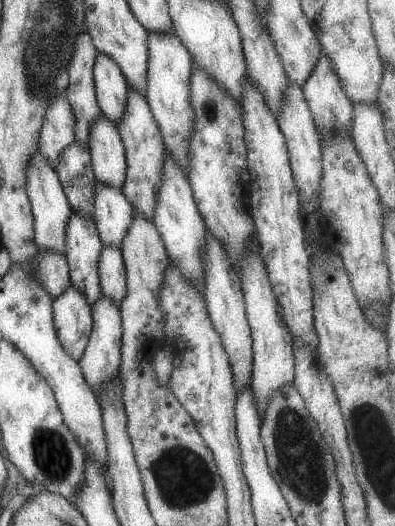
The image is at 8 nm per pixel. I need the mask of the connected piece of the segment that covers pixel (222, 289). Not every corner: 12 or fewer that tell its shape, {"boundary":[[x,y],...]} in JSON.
{"boundary":[[207,230],[203,298],[236,392],[249,386],[250,328],[240,278]]}

